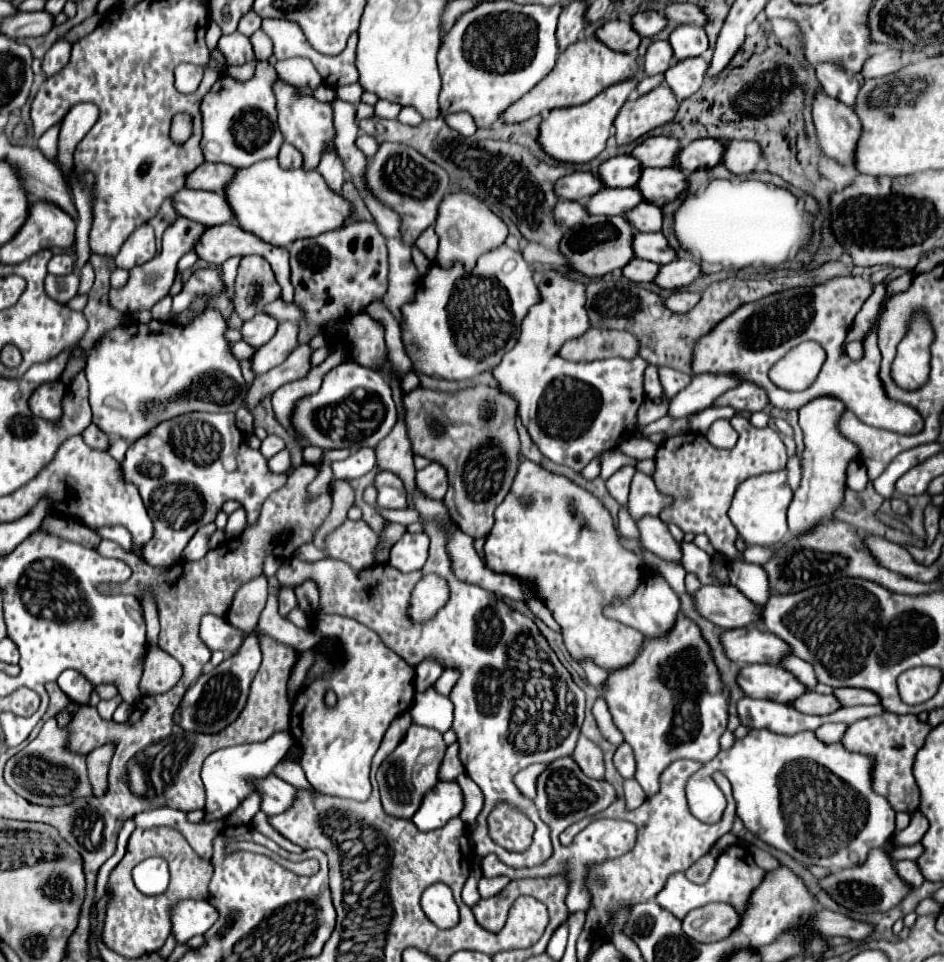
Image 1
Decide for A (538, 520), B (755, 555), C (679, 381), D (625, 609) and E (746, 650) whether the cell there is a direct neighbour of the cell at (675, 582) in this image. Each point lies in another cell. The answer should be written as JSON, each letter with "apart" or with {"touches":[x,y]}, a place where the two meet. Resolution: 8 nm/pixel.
{"A":{"touches":[643,559]},"B":"apart","C":"apart","D":{"touches":[668,583]},"E":"apart"}

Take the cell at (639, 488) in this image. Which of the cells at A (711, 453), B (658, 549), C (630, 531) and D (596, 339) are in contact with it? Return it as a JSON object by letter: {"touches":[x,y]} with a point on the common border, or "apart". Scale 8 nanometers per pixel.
{"A":{"touches":[664,493]},"B":{"touches":[647,515]},"C":{"touches":[629,514]},"D":"apart"}

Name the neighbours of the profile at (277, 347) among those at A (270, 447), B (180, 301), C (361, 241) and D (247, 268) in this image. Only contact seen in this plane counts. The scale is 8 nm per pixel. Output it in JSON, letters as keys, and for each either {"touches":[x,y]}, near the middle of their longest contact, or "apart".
{"A":"apart","B":"apart","C":{"touches":[298,333]},"D":"apart"}

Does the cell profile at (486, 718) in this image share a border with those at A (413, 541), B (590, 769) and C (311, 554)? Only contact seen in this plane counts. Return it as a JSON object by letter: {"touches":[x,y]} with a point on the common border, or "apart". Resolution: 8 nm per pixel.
{"A":{"touches":[422,566]},"B":{"touches":[575,745]},"C":{"touches":[307,561]}}

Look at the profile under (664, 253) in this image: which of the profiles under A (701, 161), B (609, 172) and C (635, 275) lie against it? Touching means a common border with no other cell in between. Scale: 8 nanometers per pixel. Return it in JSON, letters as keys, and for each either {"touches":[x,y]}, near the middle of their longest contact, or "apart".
{"A":"apart","B":"apart","C":{"touches":[647,260]}}

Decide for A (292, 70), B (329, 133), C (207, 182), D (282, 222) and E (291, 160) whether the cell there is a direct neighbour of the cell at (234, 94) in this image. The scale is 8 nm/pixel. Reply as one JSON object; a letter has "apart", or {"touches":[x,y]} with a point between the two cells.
{"A":{"touches":[276,72]},"B":{"touches":[277,111]},"C":{"touches":[220,162]},"D":{"touches":[255,163]},"E":{"touches":[279,149]}}

